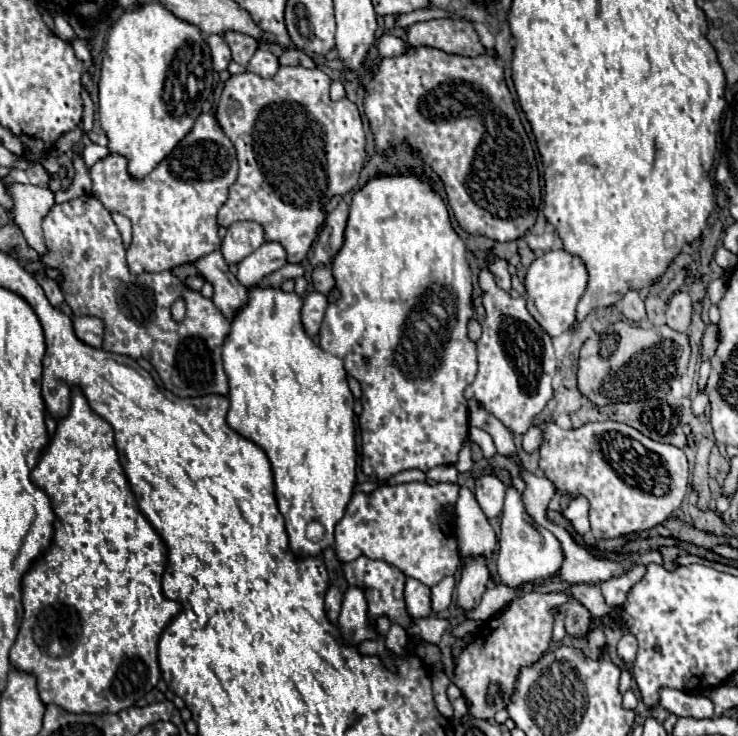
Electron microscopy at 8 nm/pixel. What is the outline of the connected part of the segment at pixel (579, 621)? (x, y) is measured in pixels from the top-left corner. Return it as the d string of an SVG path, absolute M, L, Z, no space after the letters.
M572 600L570 604L564 604L558 610L560 612L566 612L566 632L568 634L584 636L588 632L590 622L592 622L592 616L588 614L588 610L578 600Z

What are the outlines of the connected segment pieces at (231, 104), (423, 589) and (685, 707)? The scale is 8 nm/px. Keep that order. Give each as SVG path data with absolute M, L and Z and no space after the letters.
M282 66L272 78L260 78L252 72L244 72L230 76L216 108L216 118L224 134L232 140L240 166L238 178L228 190L228 200L218 210L218 224L226 228L238 220L254 220L262 224L266 240L280 242L286 248L290 262L302 262L306 258L324 224L324 206L332 196L344 196L356 186L366 160L366 134L358 108L348 98L334 104L328 98L328 90L330 78L318 68L308 70L302 66Z
M408 578L404 586L404 602L406 610L412 618L426 618L432 614L430 610L430 588L422 582Z
M668 686L660 688L660 704L676 716L686 716L686 718L696 718L696 720L714 718L714 704L708 698L674 690Z

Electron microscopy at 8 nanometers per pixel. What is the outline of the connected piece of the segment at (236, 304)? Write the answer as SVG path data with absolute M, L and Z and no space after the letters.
M216 250L212 254L206 254L194 266L214 286L212 302L230 320L230 312L234 312L234 308L240 308L246 302L246 288L228 270L222 252Z

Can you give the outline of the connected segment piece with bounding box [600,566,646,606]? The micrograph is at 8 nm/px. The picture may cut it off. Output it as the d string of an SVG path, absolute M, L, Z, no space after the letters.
M634 566L624 576L602 582L600 588L602 588L606 604L610 604L610 606L622 606L626 602L626 598L628 598L628 592L632 590L632 586L636 582L640 582L644 574L646 574L646 566Z

